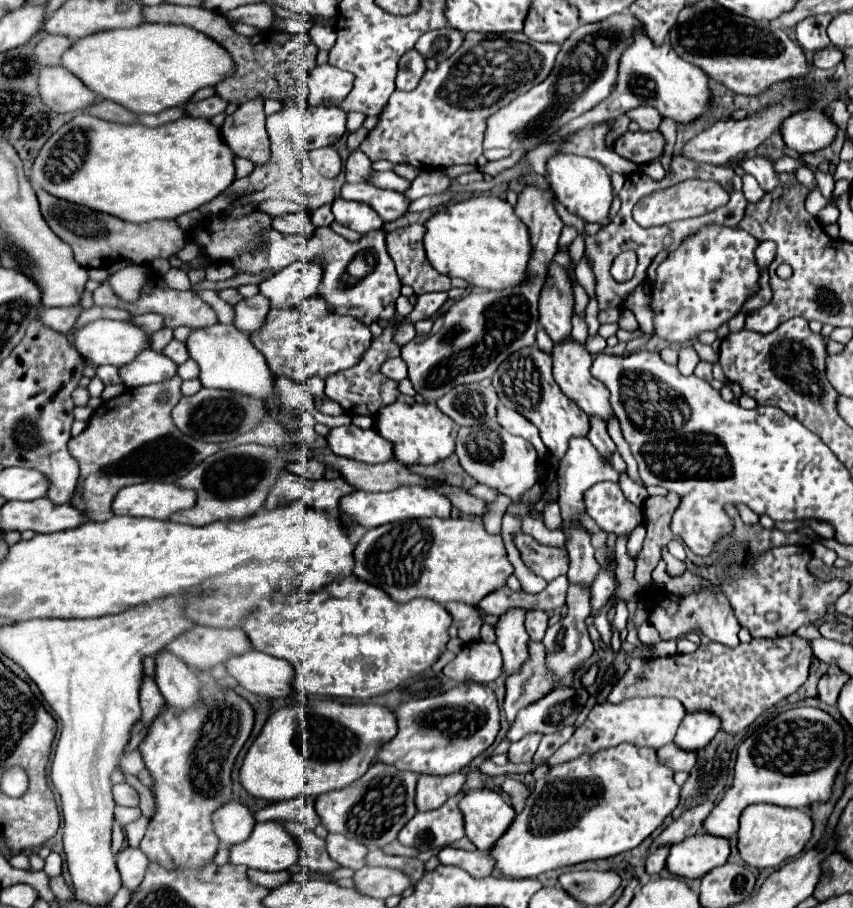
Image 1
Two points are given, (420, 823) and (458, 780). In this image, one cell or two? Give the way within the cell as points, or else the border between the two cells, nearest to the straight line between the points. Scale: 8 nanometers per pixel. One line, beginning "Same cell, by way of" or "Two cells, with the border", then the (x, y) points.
Two cells, with the border (418, 811), (426, 812), (441, 807), (449, 798), (453, 798), (453, 796), (464, 791)

